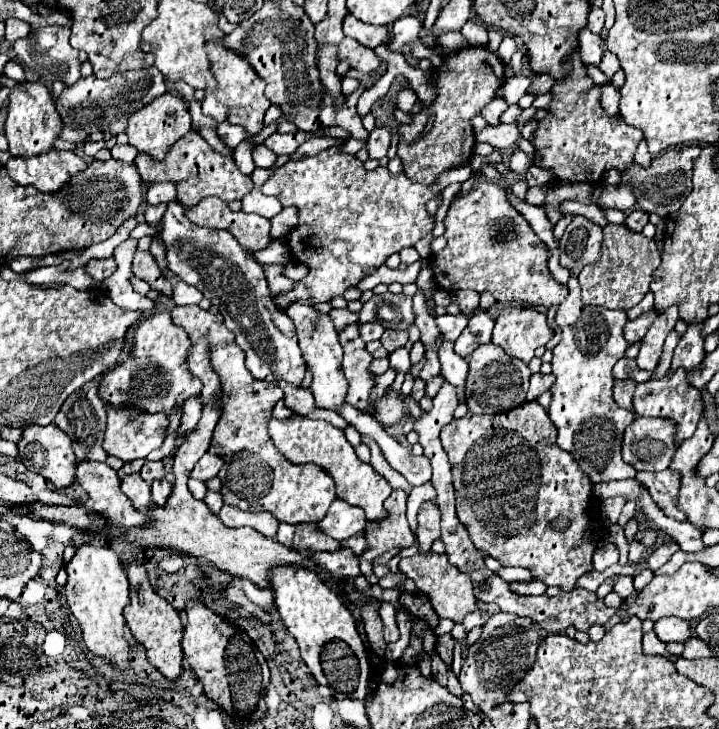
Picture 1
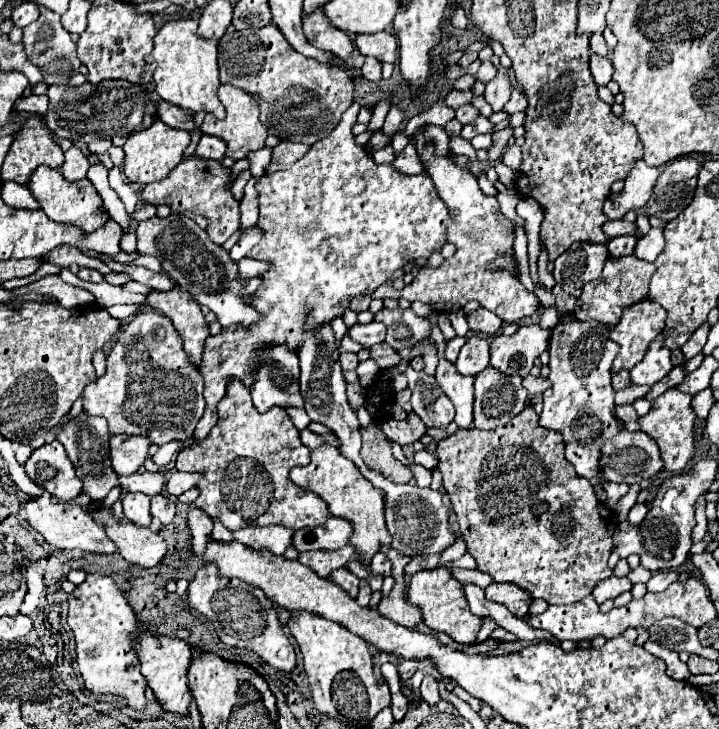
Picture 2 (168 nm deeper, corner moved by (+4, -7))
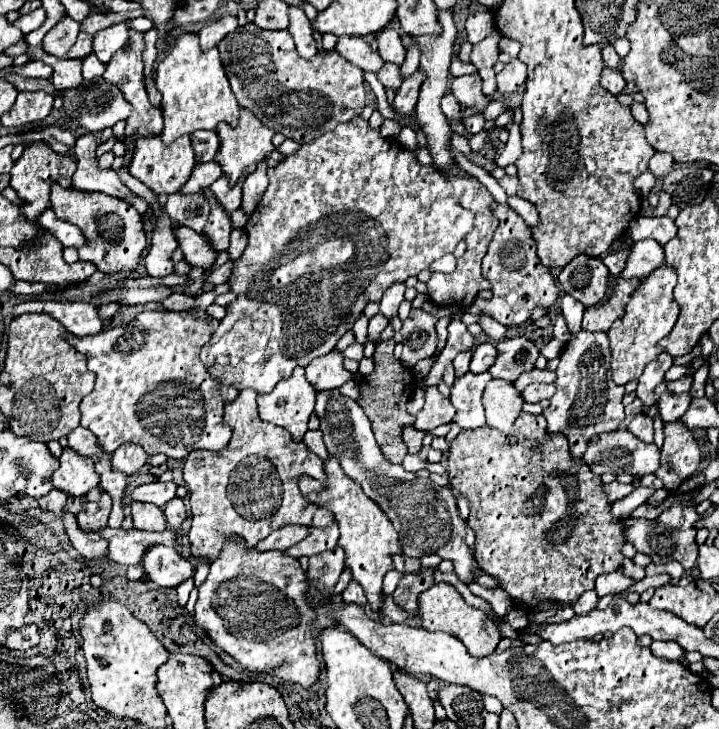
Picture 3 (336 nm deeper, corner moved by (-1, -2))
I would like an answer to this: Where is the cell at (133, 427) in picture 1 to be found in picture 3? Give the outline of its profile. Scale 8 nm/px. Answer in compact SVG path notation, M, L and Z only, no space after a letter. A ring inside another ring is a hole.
M133 443L131 445L121 445L111 455L111 467L113 467L113 471L125 473L125 475L137 473L145 463L147 463L147 453L143 451L143 447L137 447Z

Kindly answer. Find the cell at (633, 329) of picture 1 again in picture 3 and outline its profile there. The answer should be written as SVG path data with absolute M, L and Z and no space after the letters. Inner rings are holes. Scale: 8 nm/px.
M663 261L657 271L651 271L637 291L633 291L629 303L625 305L625 315L613 323L609 329L609 341L611 341L611 371L613 371L613 381L617 385L627 385L633 379L639 379L645 365L651 363L659 353L665 349L659 347L659 341L669 335L673 329L677 317L679 317L679 307L677 301L673 299L673 287L677 283L677 273L673 267L667 267Z

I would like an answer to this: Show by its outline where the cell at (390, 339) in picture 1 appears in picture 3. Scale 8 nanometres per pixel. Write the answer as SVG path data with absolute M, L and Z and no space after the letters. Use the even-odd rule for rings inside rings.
M389 339L389 341L383 341L377 345L375 349L375 355L373 355L373 361L375 361L375 371L367 377L361 377L359 379L359 397L355 399L365 415L371 419L371 425L373 425L373 433L375 433L375 439L385 455L387 461L391 463L401 463L403 457L407 455L407 447L403 443L403 429L413 425L413 415L407 413L405 405L407 405L407 399L413 395L415 391L415 379L413 379L413 373L407 371L401 361L397 361L393 357L393 347L395 347L395 341Z

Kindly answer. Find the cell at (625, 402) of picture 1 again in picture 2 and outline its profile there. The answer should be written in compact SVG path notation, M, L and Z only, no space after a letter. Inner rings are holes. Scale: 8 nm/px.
M620 404L620 406L616 406L616 416L622 420L622 424L624 424L626 430L630 430L630 432L640 430L638 428L638 414L636 414L636 410L634 410L632 404Z

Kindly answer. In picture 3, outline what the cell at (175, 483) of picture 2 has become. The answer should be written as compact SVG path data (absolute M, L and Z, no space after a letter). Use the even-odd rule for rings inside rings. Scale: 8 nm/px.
M153 481L147 485L139 485L137 489L123 493L123 507L131 505L133 501L141 501L141 503L153 503L163 509L165 503L175 497L175 489L177 489L177 485L173 481L171 483Z

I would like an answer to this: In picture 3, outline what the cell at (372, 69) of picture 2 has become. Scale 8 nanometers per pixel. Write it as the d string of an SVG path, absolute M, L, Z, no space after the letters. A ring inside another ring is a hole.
M385 63L383 69L377 73L377 77L383 83L383 87L393 89L393 91L397 91L401 87L401 81L403 81L403 75L401 75L399 67L393 65L393 63Z

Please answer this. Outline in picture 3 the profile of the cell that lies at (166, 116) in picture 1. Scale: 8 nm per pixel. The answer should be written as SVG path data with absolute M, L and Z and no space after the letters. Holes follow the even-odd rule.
M181 135L171 145L165 145L161 141L161 137L141 137L141 139L137 139L137 147L135 147L135 155L133 155L129 173L135 179L139 179L141 183L145 183L153 193L171 195L171 193L177 193L187 183L195 163L197 161L195 161L195 153L193 153L189 135Z

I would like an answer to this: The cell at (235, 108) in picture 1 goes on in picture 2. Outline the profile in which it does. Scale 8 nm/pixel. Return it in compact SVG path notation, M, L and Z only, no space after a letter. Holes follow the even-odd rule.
M220 84L218 98L220 98L220 102L226 108L226 118L218 120L216 116L206 114L204 122L202 122L202 132L222 138L228 144L226 156L232 158L232 160L242 160L242 158L246 158L248 152L260 150L264 146L266 136L268 136L264 124L258 118L260 116L260 110L258 110L260 108L260 96L252 96L248 92L240 92L240 88L236 88L232 84Z

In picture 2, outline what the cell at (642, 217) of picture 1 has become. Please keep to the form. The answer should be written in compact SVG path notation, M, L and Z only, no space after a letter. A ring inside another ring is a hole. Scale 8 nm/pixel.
M626 234L626 236L618 236L614 240L608 242L608 252L610 256L618 258L618 256L626 256L626 254L634 254L638 238L634 234Z

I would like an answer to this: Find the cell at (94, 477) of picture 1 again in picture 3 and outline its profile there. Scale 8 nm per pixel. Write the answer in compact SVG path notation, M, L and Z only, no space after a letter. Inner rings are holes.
M151 547L141 563L145 565L147 579L163 589L173 589L195 573L195 567L173 547Z

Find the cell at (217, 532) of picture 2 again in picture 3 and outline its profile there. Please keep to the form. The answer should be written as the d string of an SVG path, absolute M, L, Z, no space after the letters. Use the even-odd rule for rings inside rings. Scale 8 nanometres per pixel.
M235 541L225 543L221 555L209 567L205 583L199 587L195 623L209 635L209 639L217 647L231 655L247 673L271 673L283 681L297 683L309 689L319 679L321 671L313 635L317 613L311 601L307 601L309 589L311 587L307 583L307 575L297 559L283 555L281 551L257 553L247 551L243 545L235 545Z

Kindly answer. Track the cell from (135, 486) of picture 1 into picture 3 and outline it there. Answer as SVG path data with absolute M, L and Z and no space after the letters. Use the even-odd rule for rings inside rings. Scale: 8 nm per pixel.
M133 503L133 527L141 531L165 531L167 521L163 517L163 511L159 507L153 507L149 503Z

